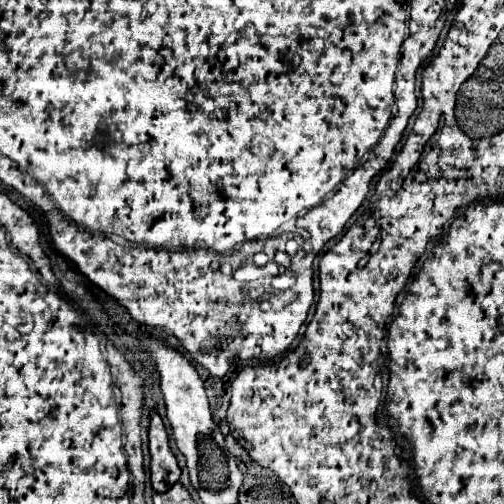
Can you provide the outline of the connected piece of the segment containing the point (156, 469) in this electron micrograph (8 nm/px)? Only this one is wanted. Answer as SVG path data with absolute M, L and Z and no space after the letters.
M151 410L149 422L149 450L151 450L151 482L157 492L169 490L181 476L175 454L169 448L167 432L155 410Z

